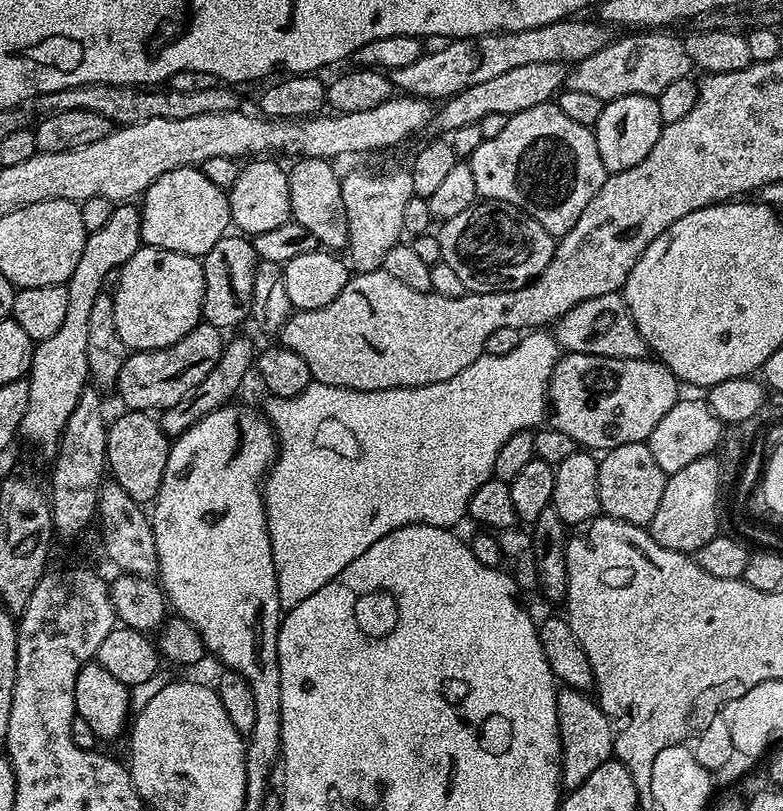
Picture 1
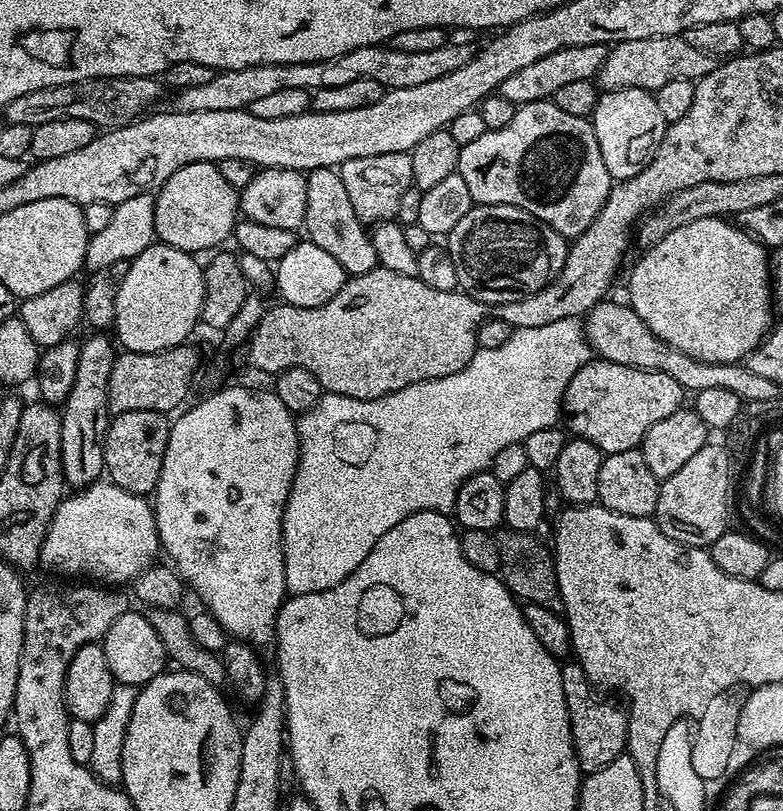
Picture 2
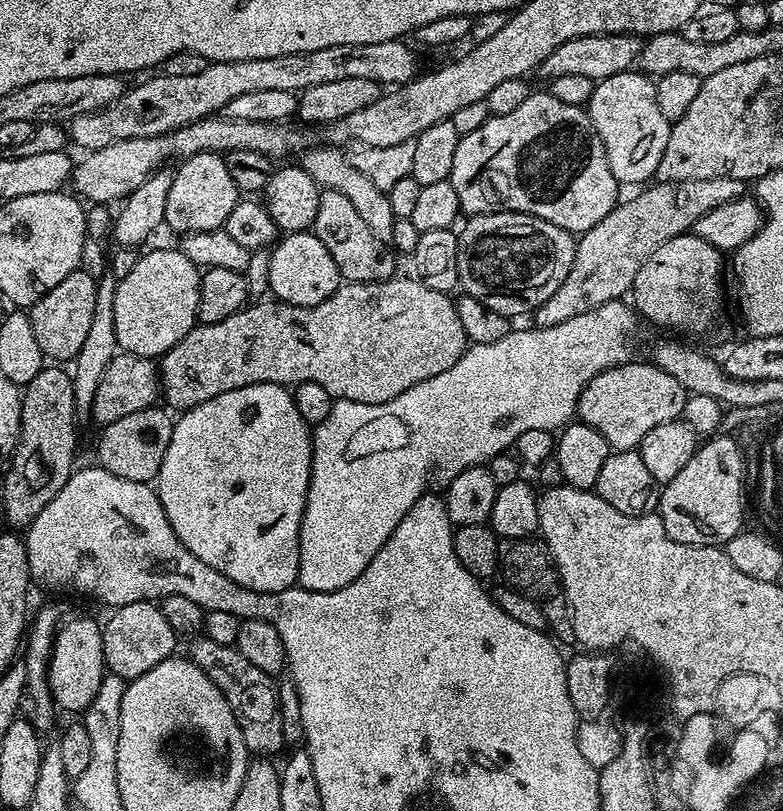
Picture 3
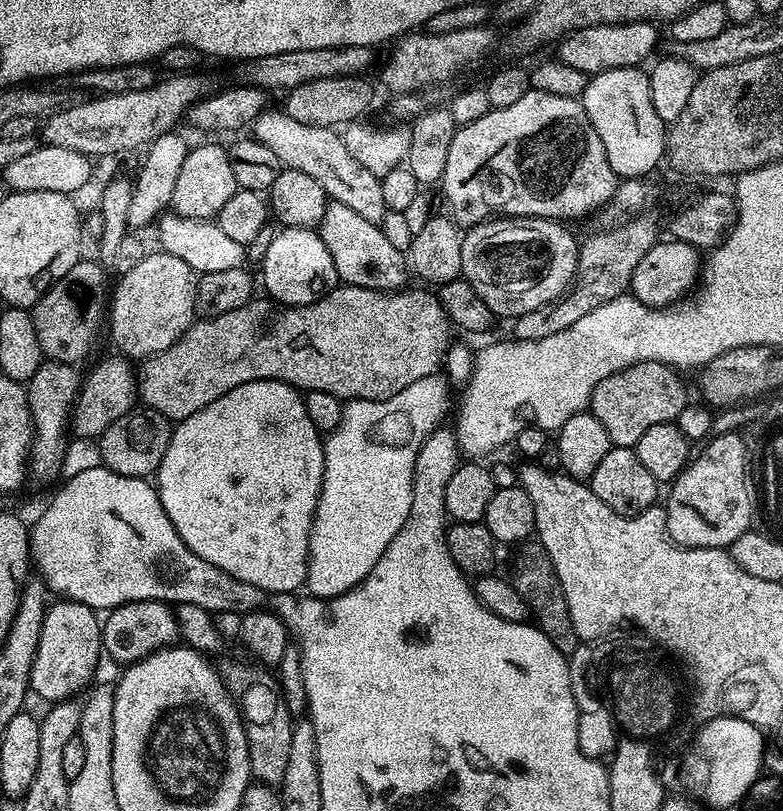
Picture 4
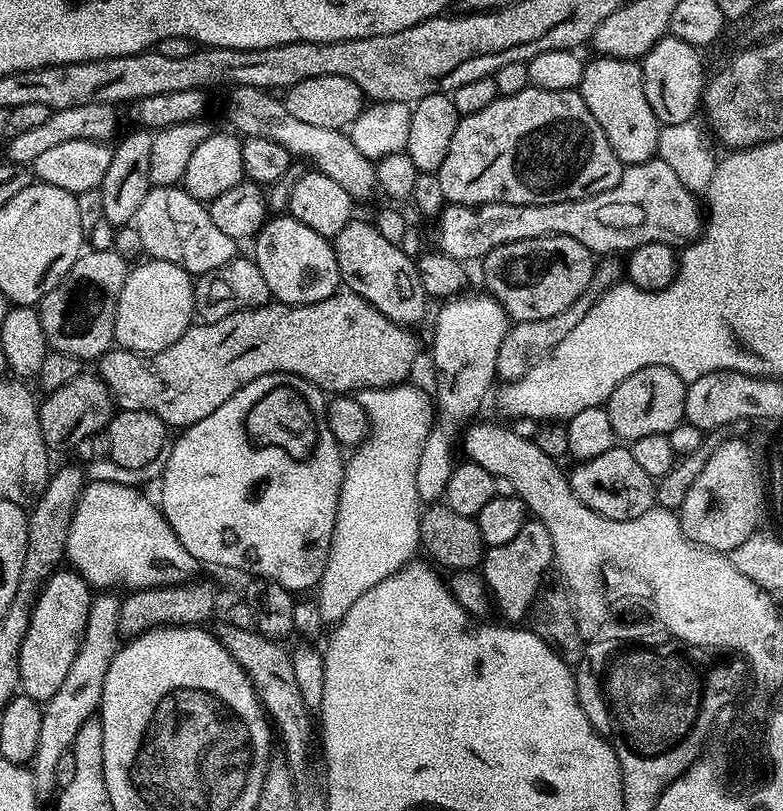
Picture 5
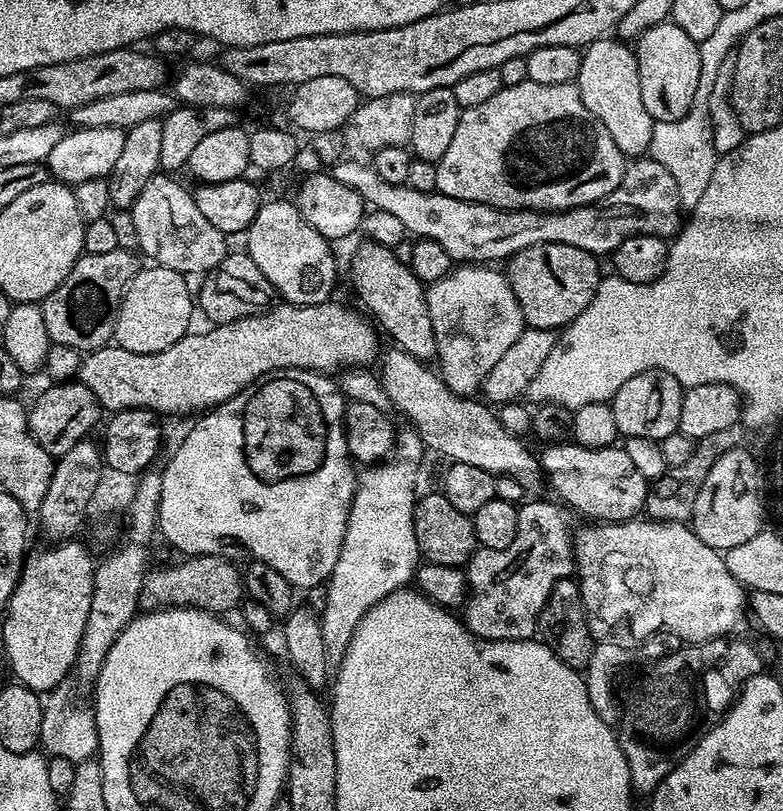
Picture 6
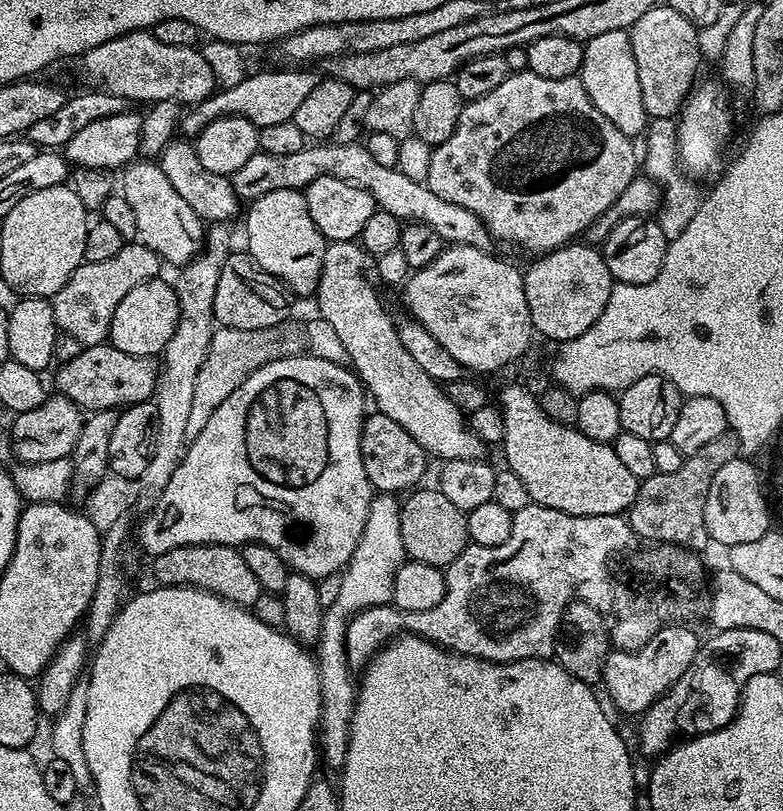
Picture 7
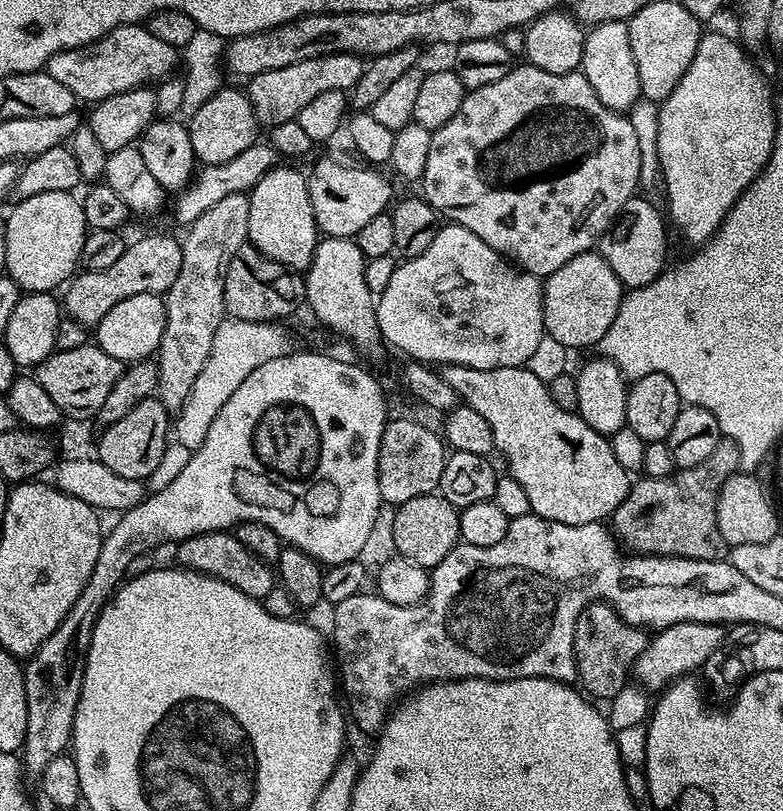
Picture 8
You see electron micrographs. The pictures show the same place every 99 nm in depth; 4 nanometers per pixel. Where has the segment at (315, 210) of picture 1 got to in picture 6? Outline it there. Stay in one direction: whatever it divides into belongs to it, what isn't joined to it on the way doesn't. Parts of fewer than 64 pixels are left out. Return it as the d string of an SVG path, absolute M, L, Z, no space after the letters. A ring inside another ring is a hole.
M364 242L352 256L352 288L360 295L361 302L372 311L371 319L382 332L384 327L383 335L388 335L395 347L425 362L437 359L436 335L430 322L425 285L420 283L405 261L396 257L393 249Z

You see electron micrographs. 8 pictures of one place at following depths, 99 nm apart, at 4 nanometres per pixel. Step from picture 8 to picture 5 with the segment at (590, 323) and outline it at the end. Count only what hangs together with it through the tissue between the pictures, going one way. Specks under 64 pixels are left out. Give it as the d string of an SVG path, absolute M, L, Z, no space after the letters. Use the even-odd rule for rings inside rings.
M543 236L542 238L526 238L522 242L510 242L490 250L483 258L484 284L487 295L504 307L504 313L513 321L545 320L562 314L573 307L576 299L585 291L589 291L594 271L594 254L582 246L582 242L574 242L574 238L565 236Z

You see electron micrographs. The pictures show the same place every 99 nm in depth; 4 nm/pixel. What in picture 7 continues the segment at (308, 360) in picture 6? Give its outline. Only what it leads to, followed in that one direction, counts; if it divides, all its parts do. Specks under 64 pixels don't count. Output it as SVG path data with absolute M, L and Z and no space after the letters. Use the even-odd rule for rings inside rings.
M105 342L85 346L78 358L59 365L55 370L55 391L70 398L79 408L94 413L107 408L123 410L129 404L151 401L156 391L158 364L153 357L126 354L126 350L118 350L111 342Z

